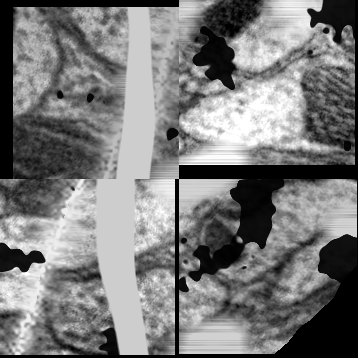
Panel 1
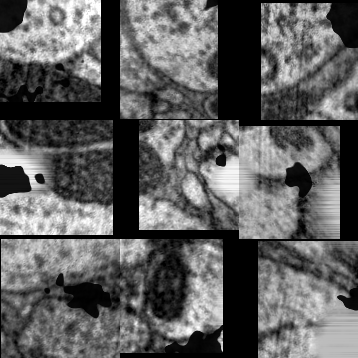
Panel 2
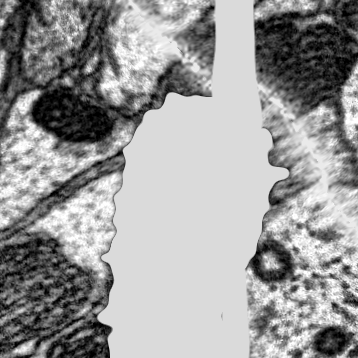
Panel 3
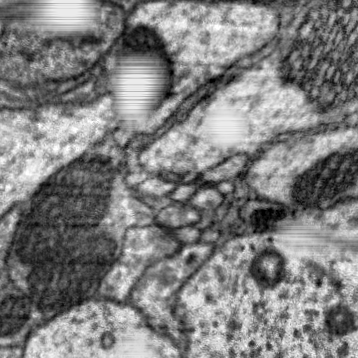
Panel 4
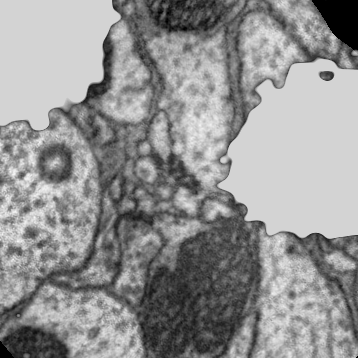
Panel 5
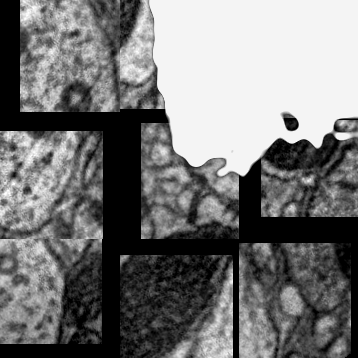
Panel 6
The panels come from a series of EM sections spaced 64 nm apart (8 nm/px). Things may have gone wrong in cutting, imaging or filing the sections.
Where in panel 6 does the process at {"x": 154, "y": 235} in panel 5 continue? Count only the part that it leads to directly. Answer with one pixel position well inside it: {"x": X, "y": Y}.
{"x": 92, "y": 237}

